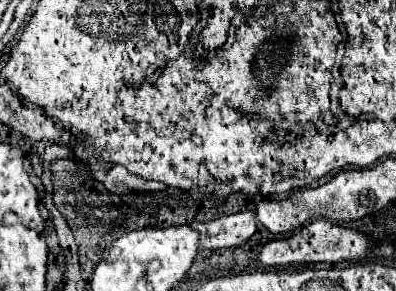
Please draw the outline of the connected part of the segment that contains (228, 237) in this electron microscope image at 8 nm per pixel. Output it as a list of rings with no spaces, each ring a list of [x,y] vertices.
[[[253,210],[221,216],[211,222],[191,222],[189,224],[200,234],[203,247],[211,250],[239,246],[247,238],[251,238],[257,230],[257,218]]]

